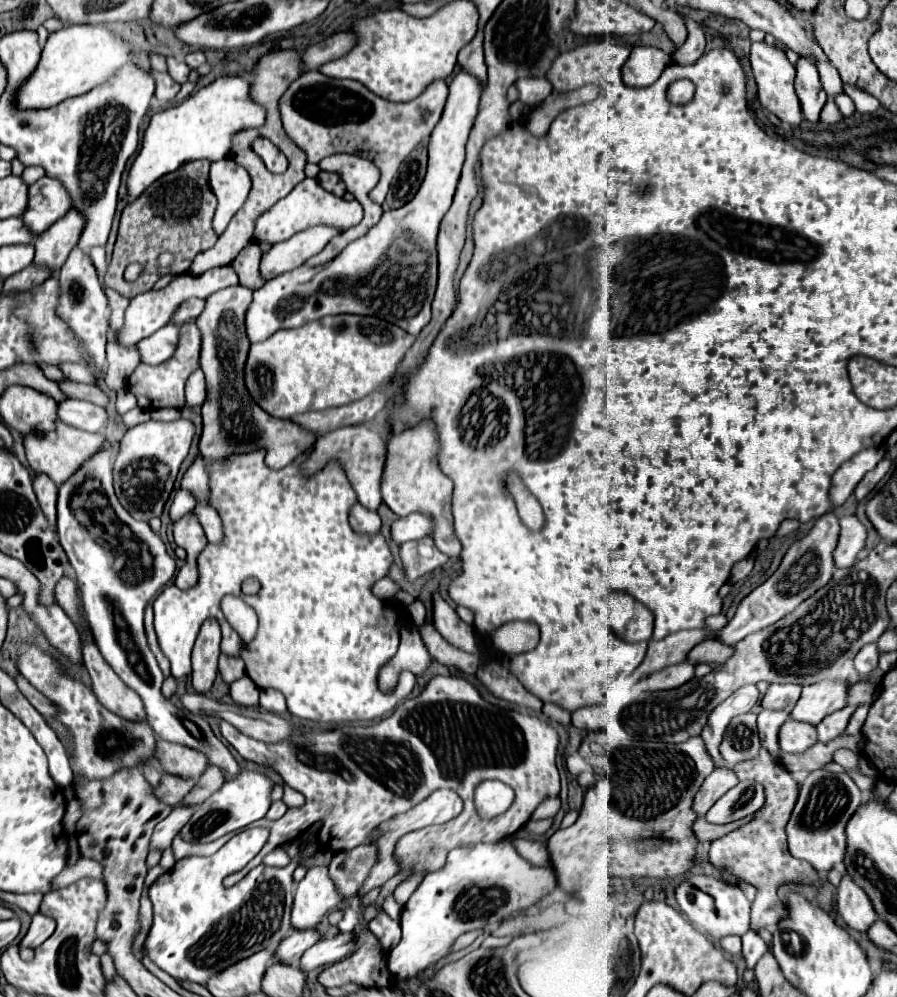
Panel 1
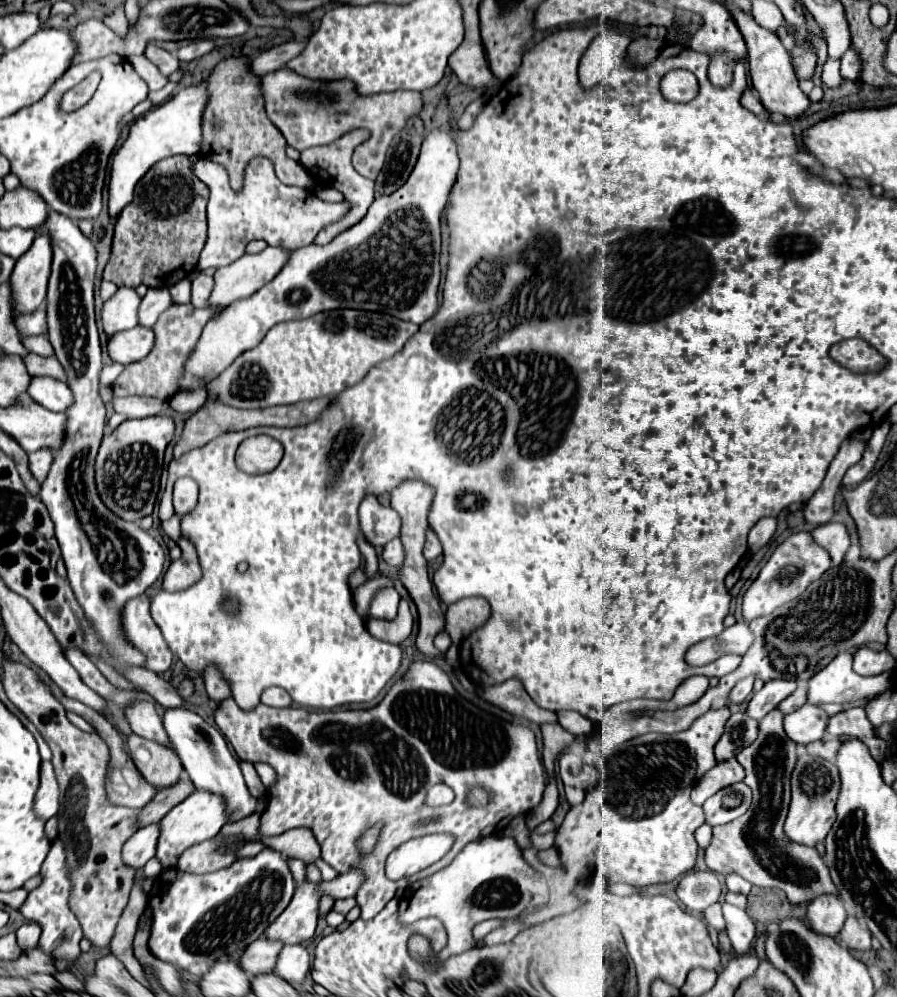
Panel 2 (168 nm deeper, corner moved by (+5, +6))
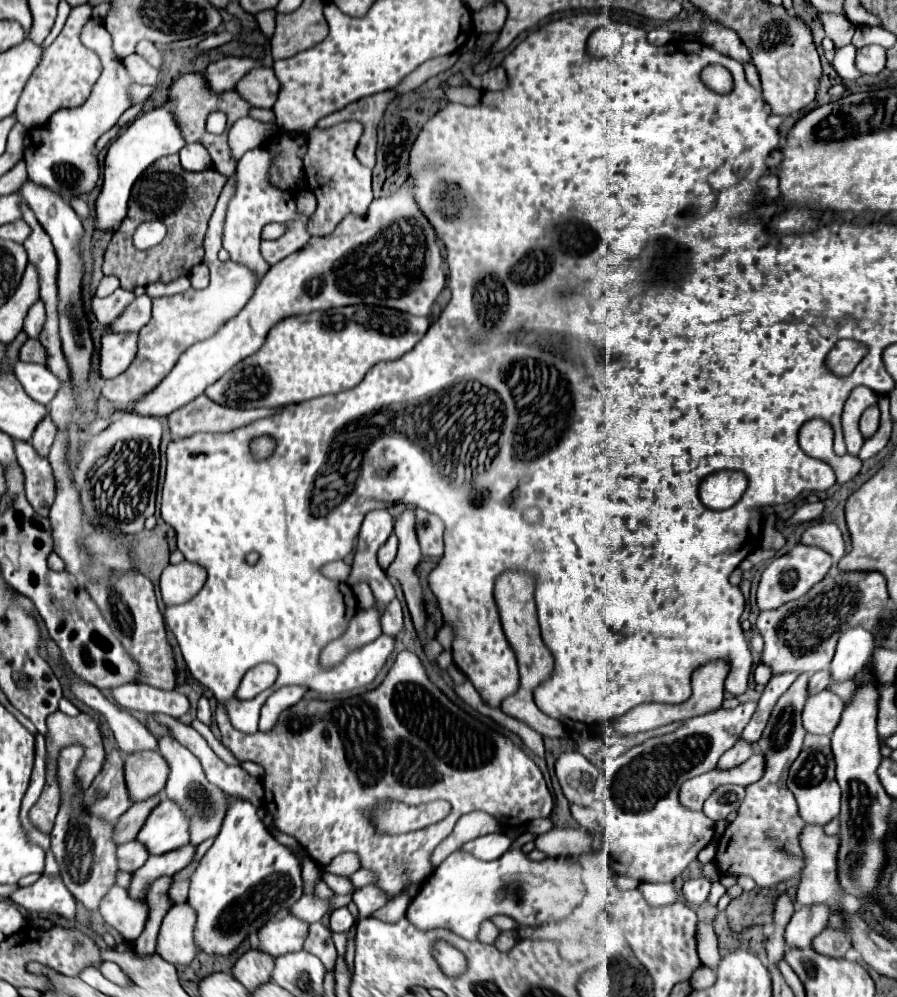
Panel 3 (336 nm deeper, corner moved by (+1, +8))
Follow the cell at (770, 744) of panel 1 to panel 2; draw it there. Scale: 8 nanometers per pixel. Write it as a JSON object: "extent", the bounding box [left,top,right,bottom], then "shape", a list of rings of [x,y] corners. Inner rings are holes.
{"extent":[776,686,806,714],"shape":[[[804,686],[796,688],[786,700],[782,700],[782,702],[776,706],[776,710],[780,710],[782,714],[790,714],[790,712],[794,712],[796,708],[800,708],[802,704],[806,704],[806,688],[804,688]]]}

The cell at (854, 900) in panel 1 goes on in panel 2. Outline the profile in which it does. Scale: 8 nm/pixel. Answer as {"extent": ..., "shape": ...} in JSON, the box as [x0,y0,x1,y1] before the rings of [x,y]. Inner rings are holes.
{"extent":[806,894,846,936],"shape":[[[822,894],[806,910],[806,922],[822,934],[836,936],[846,922],[844,902],[838,894]]]}

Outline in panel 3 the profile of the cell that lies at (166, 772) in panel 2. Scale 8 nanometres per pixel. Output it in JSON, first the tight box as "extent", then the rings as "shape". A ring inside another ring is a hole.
{"extent":[124,752,168,802],"shape":[[[142,752],[124,758],[128,796],[136,802],[156,796],[168,778],[168,764],[158,752]]]}

